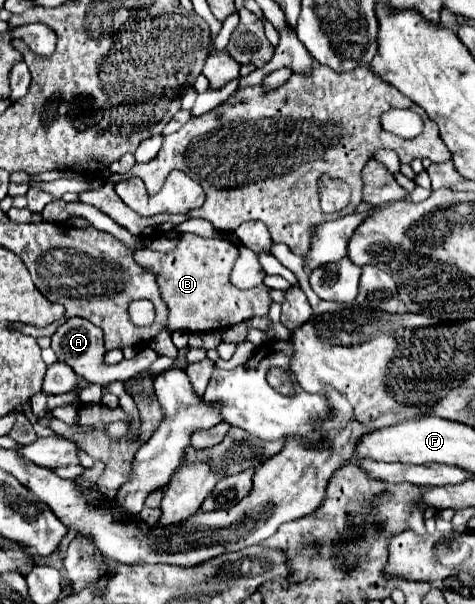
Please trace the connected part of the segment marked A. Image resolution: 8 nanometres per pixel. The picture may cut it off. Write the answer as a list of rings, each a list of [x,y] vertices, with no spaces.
[[[76,316],[76,318],[68,318],[64,324],[58,326],[58,330],[56,330],[54,336],[52,336],[52,350],[56,352],[58,360],[60,360],[60,362],[66,362],[78,376],[86,378],[86,380],[92,382],[92,384],[102,384],[102,386],[106,386],[106,384],[110,384],[110,382],[114,382],[114,380],[126,382],[126,380],[130,380],[130,378],[136,378],[136,376],[140,376],[140,374],[144,374],[144,372],[150,368],[150,364],[158,358],[158,354],[156,354],[150,346],[146,346],[146,348],[138,350],[136,356],[130,358],[130,360],[122,360],[122,362],[116,364],[116,366],[104,364],[104,354],[106,354],[106,350],[104,350],[102,342],[100,342],[100,328],[96,328],[90,320],[78,318],[78,316]]]

